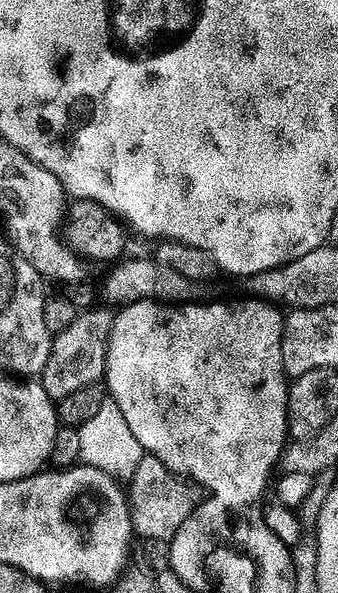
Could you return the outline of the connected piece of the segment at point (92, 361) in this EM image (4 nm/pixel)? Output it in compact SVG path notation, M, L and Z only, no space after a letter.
M90 309L78 313L67 329L56 332L52 336L53 344L47 357L47 365L43 365L39 382L54 401L67 397L67 393L75 393L75 389L89 387L104 376L107 361L107 345L113 324L114 312Z

